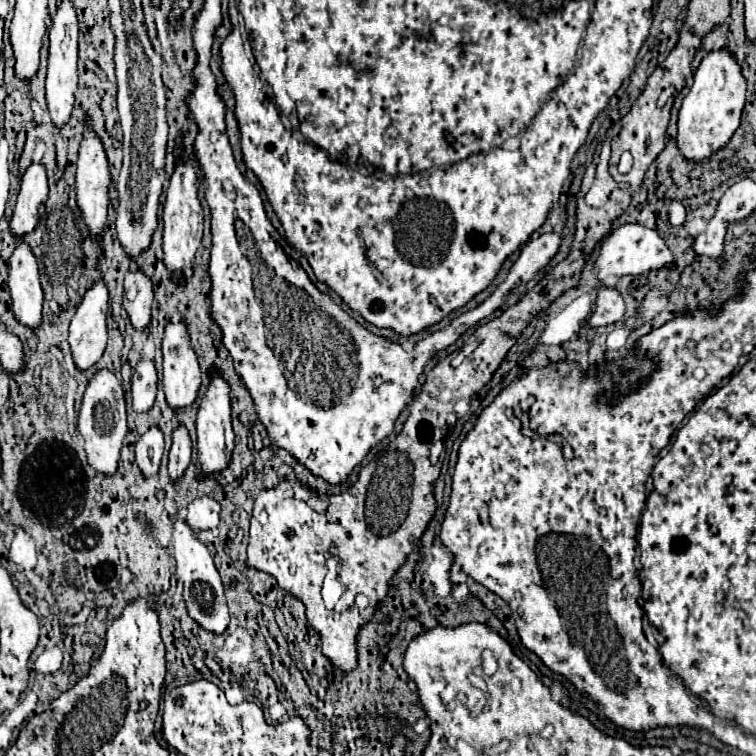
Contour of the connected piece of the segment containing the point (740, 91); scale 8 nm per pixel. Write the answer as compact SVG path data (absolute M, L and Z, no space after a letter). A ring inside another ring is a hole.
M711 51L695 71L693 87L683 99L677 119L677 147L687 161L703 161L723 149L739 127L745 107L745 79L739 63L727 51Z

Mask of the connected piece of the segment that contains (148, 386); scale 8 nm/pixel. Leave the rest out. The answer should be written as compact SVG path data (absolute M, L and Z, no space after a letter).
M141 363L131 377L131 399L135 413L151 411L157 393L157 371L153 363Z

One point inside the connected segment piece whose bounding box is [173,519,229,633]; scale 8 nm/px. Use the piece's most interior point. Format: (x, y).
(202, 589)

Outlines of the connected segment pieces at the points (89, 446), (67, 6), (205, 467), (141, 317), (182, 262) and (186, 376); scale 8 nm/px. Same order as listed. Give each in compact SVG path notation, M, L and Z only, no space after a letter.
M99 371L87 385L87 391L83 395L83 405L79 411L77 429L85 441L89 465L107 477L113 477L117 473L121 445L127 433L127 413L125 413L123 387L111 371Z
M61 1L49 31L49 69L47 69L47 107L57 129L67 125L77 91L77 15L71 1Z
M219 375L213 377L197 413L197 457L199 457L199 469L203 477L213 477L215 473L221 473L231 459L235 447L235 433L231 429L231 397L229 397L229 385Z
M139 269L129 271L125 277L123 307L129 315L133 329L147 329L151 325L151 303L153 303L153 285L147 275Z
M179 161L175 167L175 173L169 181L167 199L163 205L163 223L165 223L165 229L163 229L163 263L165 263L165 269L173 281L191 277L195 251L201 245L203 213L201 213L201 205L197 199L197 187L199 187L199 183L195 177L195 169L191 165L187 165L185 161Z
M171 321L163 337L163 389L171 409L189 407L201 387L201 373L197 357L189 343L185 323Z

